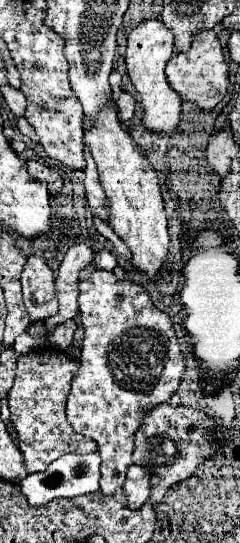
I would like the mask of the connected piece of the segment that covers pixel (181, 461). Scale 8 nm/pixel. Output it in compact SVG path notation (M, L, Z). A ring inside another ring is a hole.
M168 403L158 405L156 409L150 409L144 415L140 429L136 431L134 453L132 453L132 461L136 465L152 471L150 503L154 507L162 503L166 491L174 483L190 477L206 457L218 451L218 445L220 445L220 437L218 437L216 421L206 417L204 411L182 407L182 405L174 407Z

